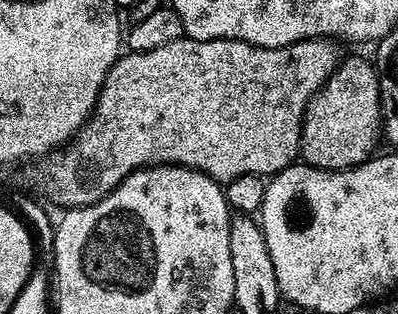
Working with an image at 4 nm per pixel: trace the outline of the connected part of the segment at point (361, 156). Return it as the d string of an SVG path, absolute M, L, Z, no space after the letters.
M343 57L306 105L306 115L302 121L301 161L317 170L352 170L375 157L381 134L378 71L369 57Z

